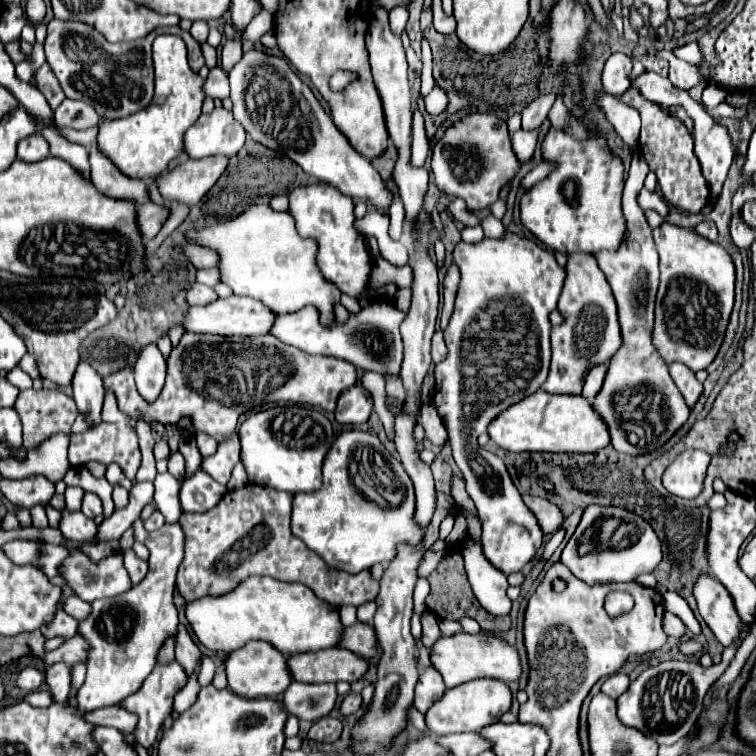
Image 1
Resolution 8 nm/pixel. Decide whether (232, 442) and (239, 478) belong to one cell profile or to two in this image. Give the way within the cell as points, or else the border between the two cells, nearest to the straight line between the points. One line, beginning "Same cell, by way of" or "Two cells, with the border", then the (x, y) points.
Two cells, with the border (227, 486), (230, 476), (232, 475), (233, 469), (237, 466), (237, 463), (240, 462)

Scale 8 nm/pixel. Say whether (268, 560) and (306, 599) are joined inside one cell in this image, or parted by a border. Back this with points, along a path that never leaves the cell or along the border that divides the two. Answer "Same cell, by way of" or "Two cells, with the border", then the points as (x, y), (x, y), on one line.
Two cells, with the border (248, 579), (258, 575), (269, 576), (279, 581), (304, 583), (307, 587), (313, 589), (318, 598), (324, 599), (333, 605)

